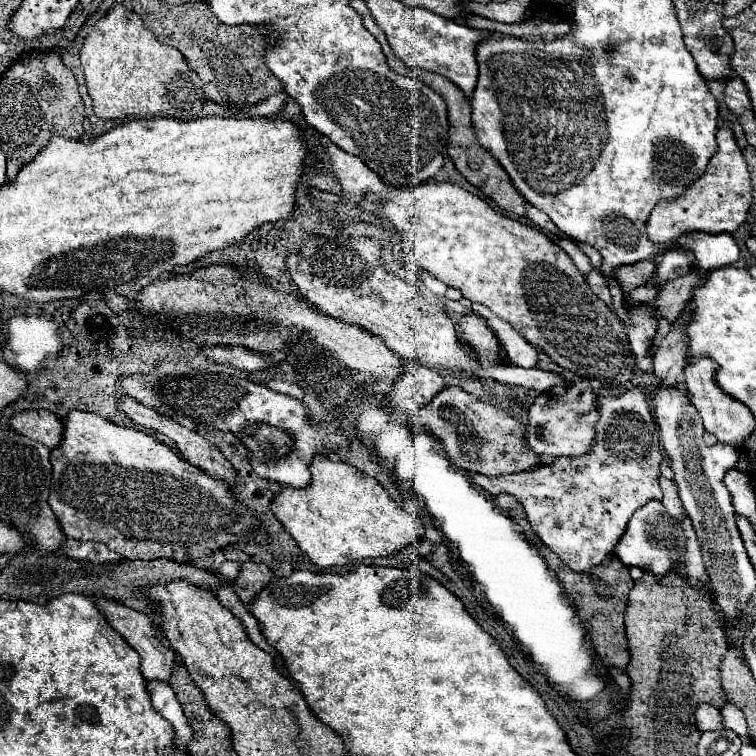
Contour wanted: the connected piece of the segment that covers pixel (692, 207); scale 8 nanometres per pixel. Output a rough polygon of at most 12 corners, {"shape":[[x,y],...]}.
{"shape":[[722,124],[684,196],[660,202],[648,240],[732,234],[752,202],[746,160]]}

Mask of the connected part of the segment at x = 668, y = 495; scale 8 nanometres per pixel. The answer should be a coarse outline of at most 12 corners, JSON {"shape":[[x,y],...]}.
{"shape":[[662,476],[662,504],[678,520],[688,514],[678,496],[676,482]]}

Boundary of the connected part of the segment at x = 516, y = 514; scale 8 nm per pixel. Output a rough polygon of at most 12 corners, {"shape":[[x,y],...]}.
{"shape":[[502,494],[496,504],[510,514],[516,522],[526,520],[522,504]]}

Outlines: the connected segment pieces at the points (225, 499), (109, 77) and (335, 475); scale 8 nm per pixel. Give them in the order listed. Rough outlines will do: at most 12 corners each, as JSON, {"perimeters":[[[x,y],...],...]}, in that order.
{"perimeters":[[[70,410],[48,502],[70,538],[196,562],[254,516],[146,432]],[[122,4],[80,48],[94,114],[202,110],[202,80]],[[316,454],[270,510],[318,568],[422,538],[356,466]]]}

